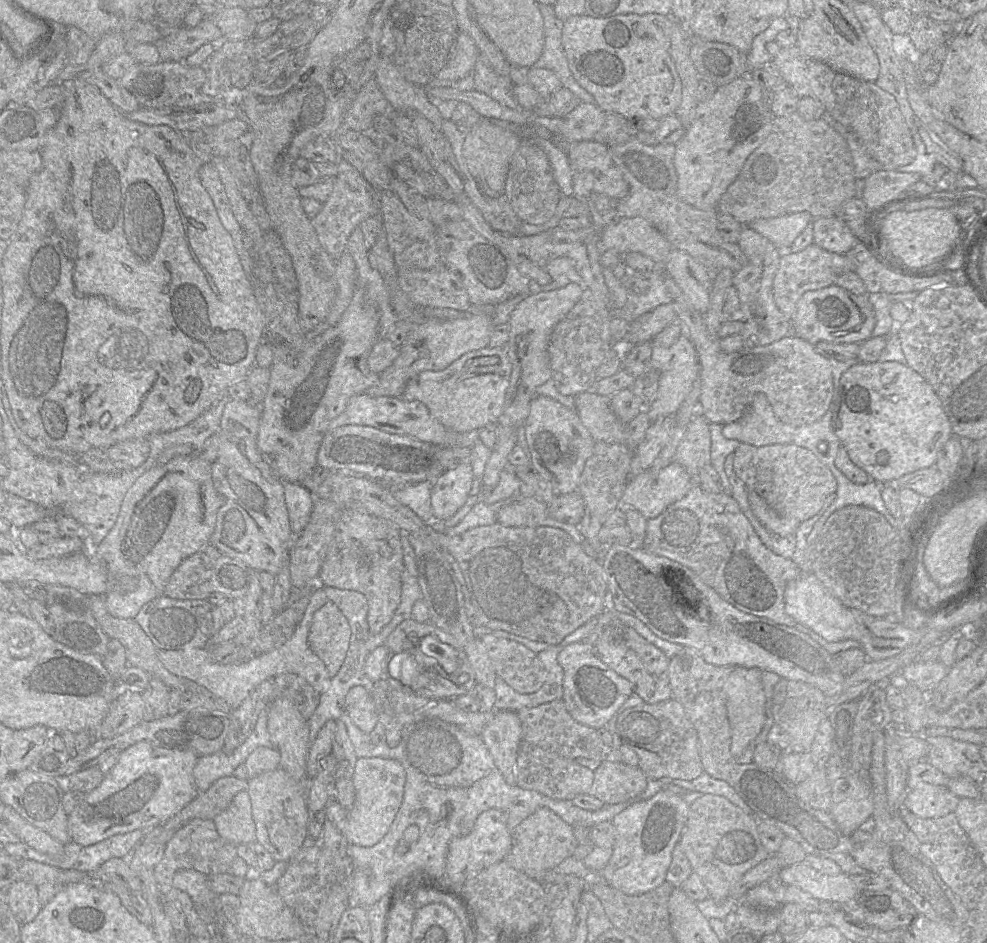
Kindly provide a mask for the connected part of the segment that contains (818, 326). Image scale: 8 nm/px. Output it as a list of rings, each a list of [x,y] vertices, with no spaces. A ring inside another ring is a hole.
[[[838,285],[805,292],[791,318],[795,336],[816,345],[818,342],[863,343],[872,337],[875,312],[869,295],[855,295]]]

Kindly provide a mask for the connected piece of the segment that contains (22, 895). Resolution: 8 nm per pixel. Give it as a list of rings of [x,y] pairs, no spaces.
[[[13,882],[7,888],[6,896],[10,910],[20,925],[31,922],[42,908],[37,886],[31,883]]]

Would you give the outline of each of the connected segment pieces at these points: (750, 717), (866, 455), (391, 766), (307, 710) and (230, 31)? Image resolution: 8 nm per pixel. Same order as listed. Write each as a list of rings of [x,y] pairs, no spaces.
[[[736,666],[725,684],[725,702],[731,728],[731,755],[739,757],[761,731],[765,721],[766,696],[764,694],[762,671],[758,668]]]
[[[895,361],[858,363],[840,379],[840,407],[833,416],[833,430],[851,461],[864,470],[870,480],[889,483],[936,463],[940,450],[953,435],[943,405],[932,386],[908,365]]]
[[[361,757],[353,766],[355,801],[347,813],[344,829],[349,844],[370,847],[388,832],[403,801],[406,772],[402,764],[392,758]]]
[[[280,674],[273,679],[273,682],[273,700],[287,698],[308,720],[319,704],[321,693],[296,674]]]
[[[223,6],[220,10],[214,13],[211,17],[206,17],[213,20],[221,30],[223,40],[244,40],[255,36],[255,31],[258,23],[256,23],[248,14],[248,10],[241,7],[226,7]]]

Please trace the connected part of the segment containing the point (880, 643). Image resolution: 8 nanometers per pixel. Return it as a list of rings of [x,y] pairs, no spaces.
[[[801,572],[789,581],[784,591],[785,612],[797,623],[810,628],[829,642],[856,640],[862,644],[868,660],[882,660],[901,653],[917,644],[925,634],[925,626],[918,629],[906,627],[898,619],[883,619],[844,606],[831,595],[812,572]]]

